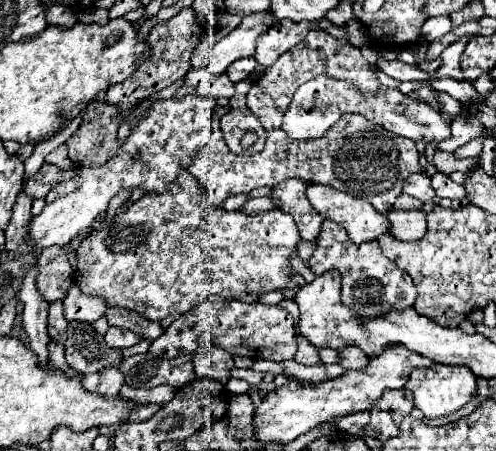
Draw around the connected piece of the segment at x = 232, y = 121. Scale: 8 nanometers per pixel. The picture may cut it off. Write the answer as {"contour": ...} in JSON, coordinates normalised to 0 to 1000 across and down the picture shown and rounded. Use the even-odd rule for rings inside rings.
{"contour":[[[482,180],[474,184],[474,211],[462,220],[462,233],[466,233],[466,246],[458,255],[446,259],[446,290],[450,293],[450,304],[462,322],[462,330],[470,339],[522,339],[534,322],[534,286],[526,282],[526,268],[494,237],[494,211],[498,202],[506,197],[506,180]],[[498,290],[510,290],[518,295],[518,317],[502,330],[490,330],[486,326],[486,304],[498,295]]]}

